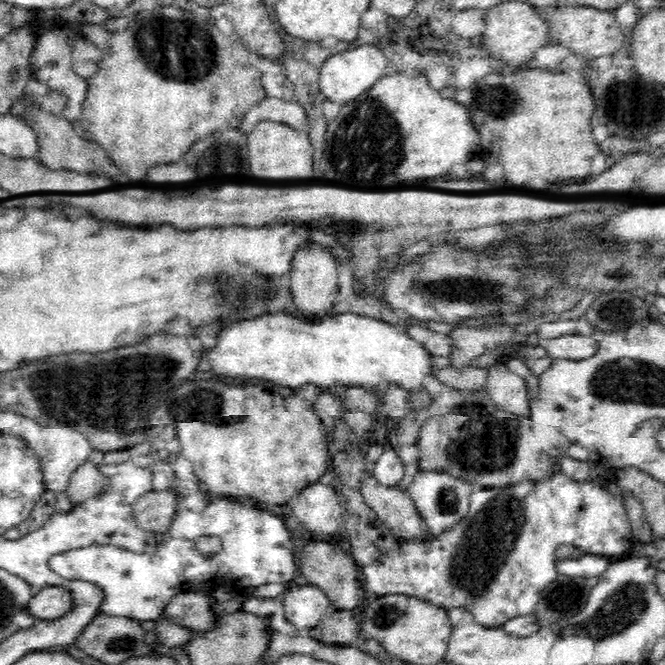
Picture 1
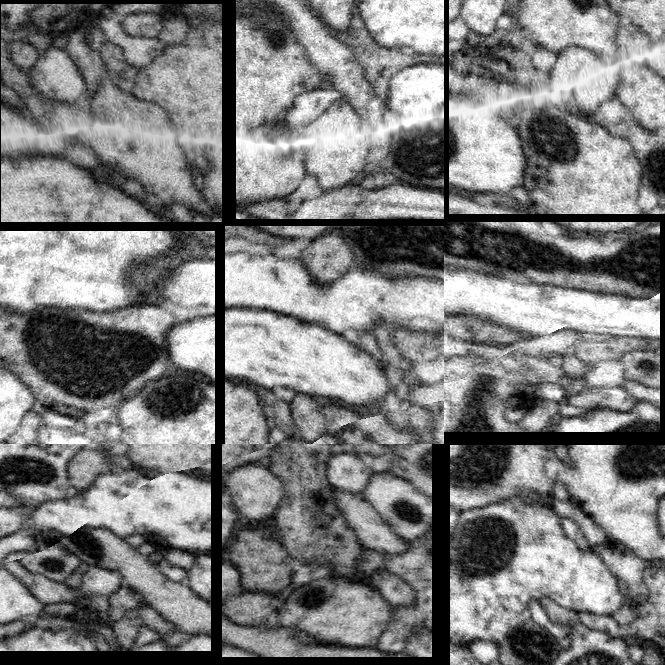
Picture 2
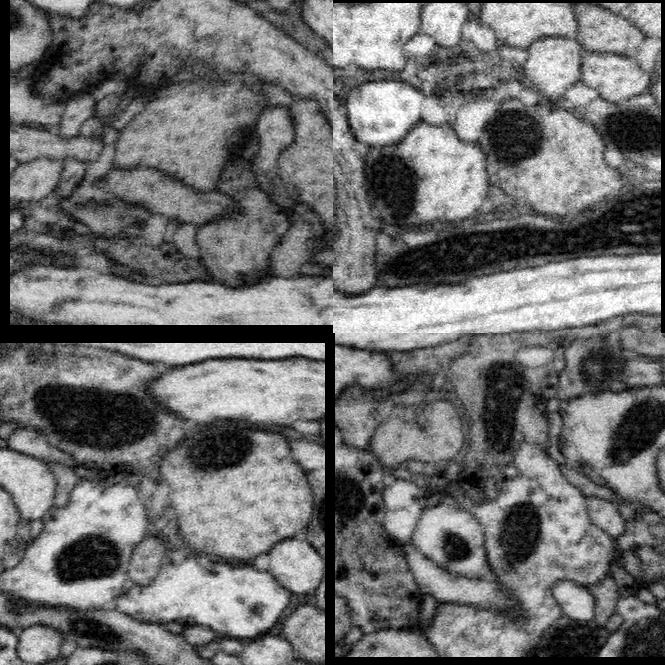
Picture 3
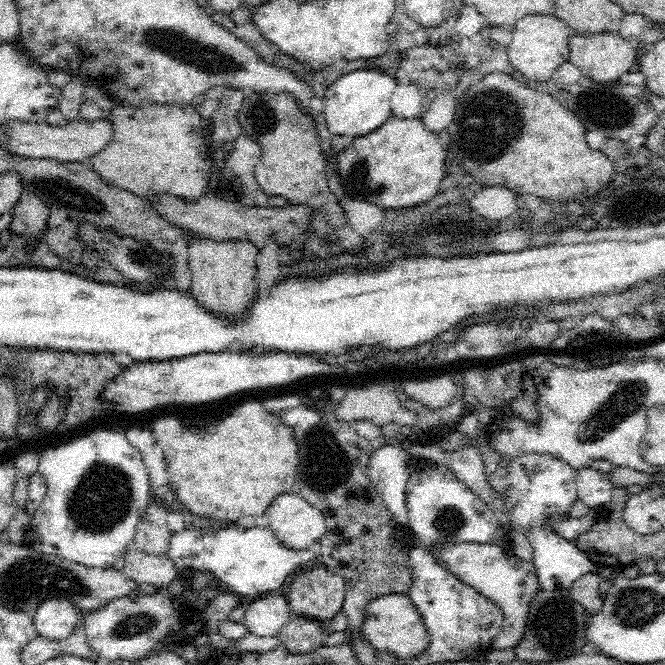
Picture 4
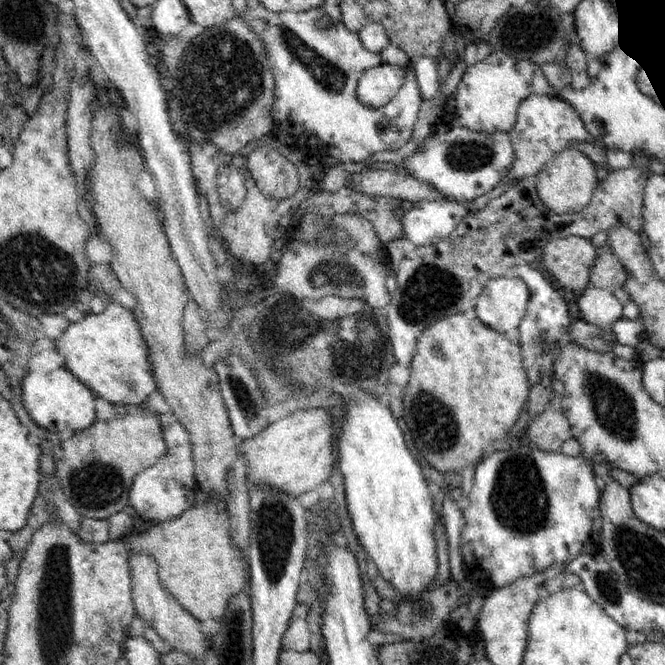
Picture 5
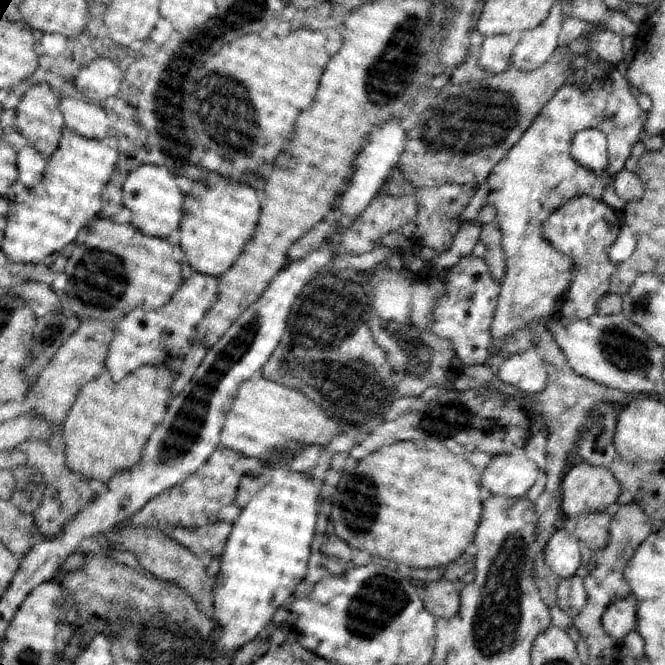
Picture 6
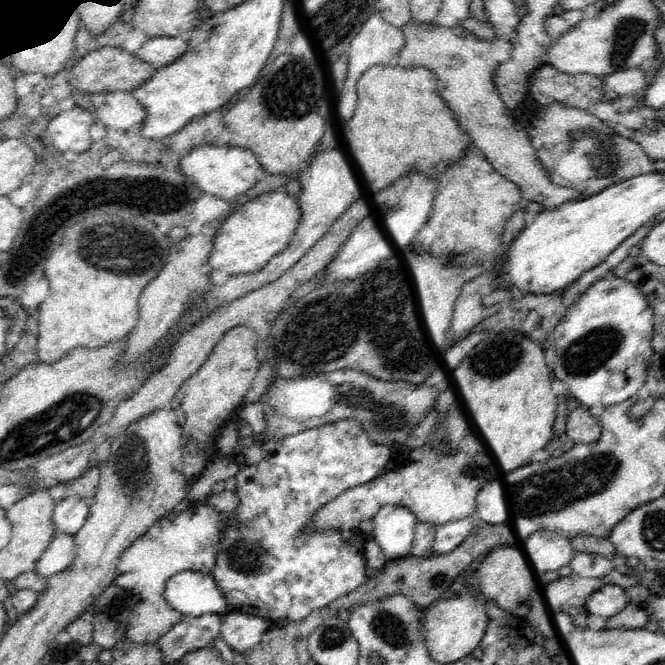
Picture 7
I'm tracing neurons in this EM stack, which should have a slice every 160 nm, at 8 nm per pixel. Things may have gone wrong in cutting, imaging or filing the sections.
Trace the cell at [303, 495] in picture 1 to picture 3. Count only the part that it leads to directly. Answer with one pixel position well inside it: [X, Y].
[294, 563]

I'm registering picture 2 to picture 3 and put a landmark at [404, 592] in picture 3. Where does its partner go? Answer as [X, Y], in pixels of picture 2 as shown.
[358, 550]

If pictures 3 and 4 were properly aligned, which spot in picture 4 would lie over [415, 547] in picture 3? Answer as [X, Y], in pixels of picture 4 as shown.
[401, 506]

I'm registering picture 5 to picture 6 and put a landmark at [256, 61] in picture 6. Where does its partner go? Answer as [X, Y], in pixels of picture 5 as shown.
[23, 207]

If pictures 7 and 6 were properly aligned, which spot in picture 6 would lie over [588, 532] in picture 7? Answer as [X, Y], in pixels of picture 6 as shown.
[552, 600]

